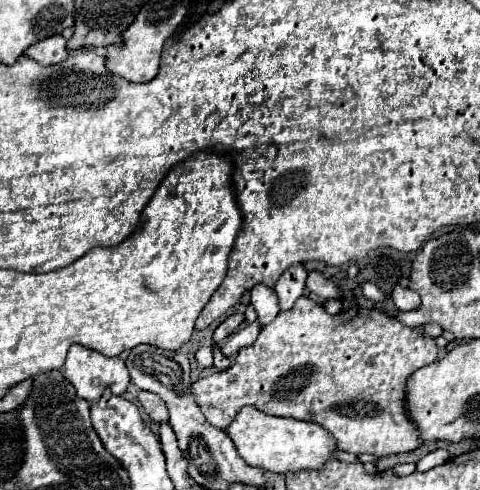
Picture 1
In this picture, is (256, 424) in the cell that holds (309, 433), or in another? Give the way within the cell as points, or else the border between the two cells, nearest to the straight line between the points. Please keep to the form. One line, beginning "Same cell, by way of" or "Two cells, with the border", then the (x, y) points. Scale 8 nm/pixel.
Same cell, by way of (282, 423)

